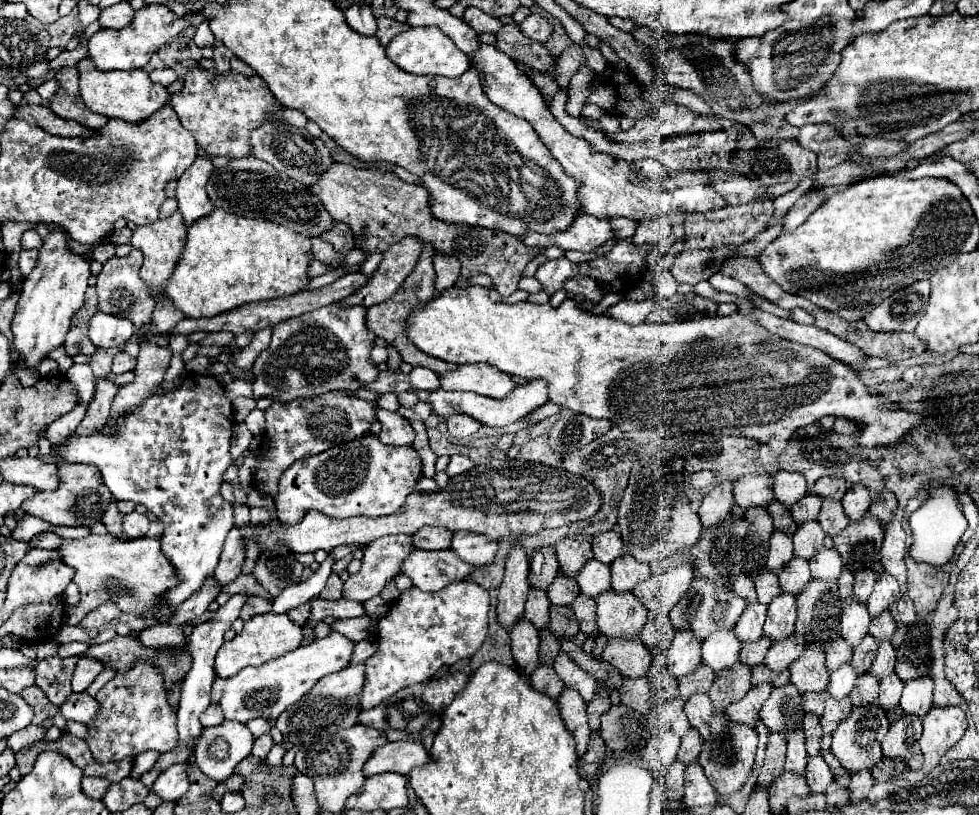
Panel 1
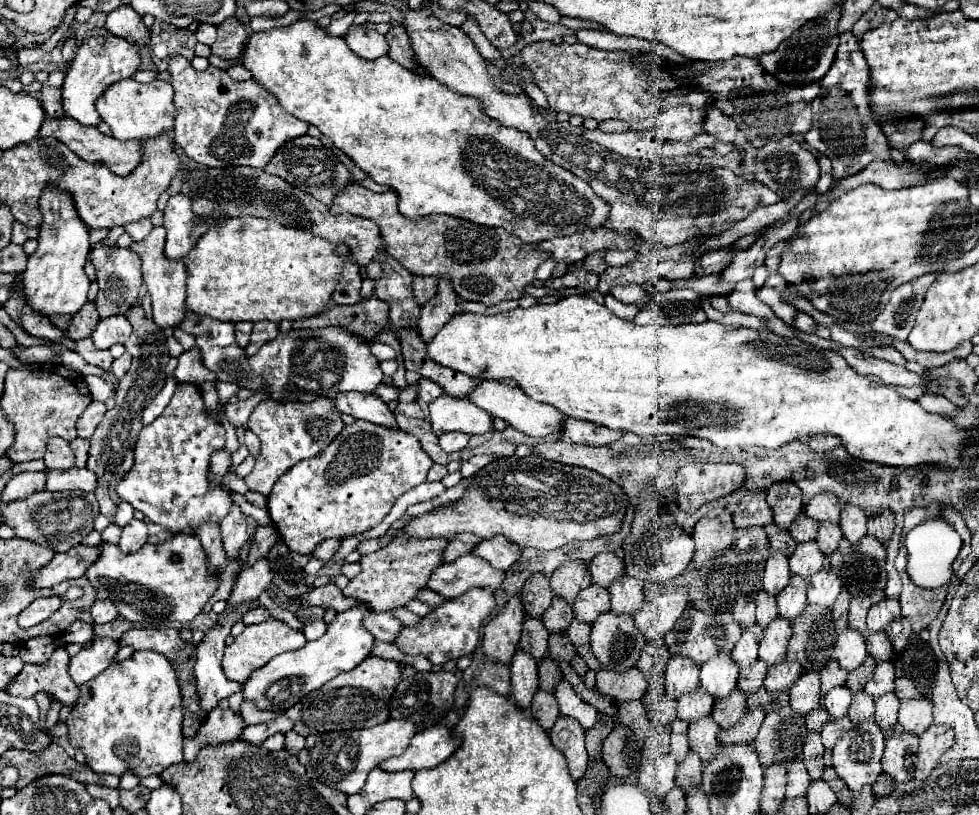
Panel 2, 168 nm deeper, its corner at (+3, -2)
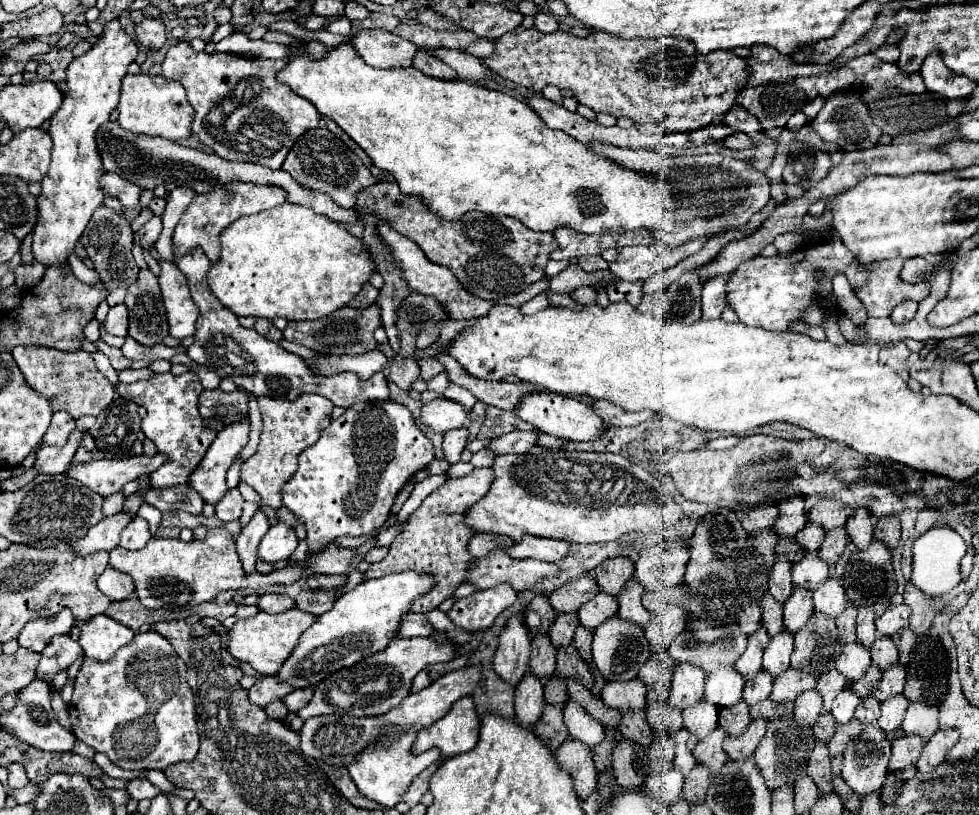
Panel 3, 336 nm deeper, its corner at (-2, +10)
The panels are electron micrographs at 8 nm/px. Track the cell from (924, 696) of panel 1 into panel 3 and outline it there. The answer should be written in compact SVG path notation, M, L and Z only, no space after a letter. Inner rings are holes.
M911 703L903 721L905 735L919 735L929 739L939 729L937 723L937 707L929 707L923 703Z

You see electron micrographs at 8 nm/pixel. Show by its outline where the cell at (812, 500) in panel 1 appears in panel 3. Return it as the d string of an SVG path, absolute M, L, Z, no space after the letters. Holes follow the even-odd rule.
M805 525L805 529L801 529L801 533L797 533L795 541L805 549L805 551L819 551L821 543L823 543L825 531L819 525Z

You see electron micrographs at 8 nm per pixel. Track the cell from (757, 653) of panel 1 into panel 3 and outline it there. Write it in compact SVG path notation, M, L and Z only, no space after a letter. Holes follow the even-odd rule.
M759 673L755 677L755 681L747 681L745 683L745 691L743 691L743 701L753 707L755 703L767 699L771 695L773 689L773 677L769 677L769 673Z

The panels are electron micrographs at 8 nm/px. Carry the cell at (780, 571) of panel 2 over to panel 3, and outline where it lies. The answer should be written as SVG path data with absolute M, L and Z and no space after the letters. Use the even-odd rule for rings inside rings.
M777 559L771 579L769 579L769 593L775 601L785 603L793 593L793 581L791 581L791 563L785 559Z

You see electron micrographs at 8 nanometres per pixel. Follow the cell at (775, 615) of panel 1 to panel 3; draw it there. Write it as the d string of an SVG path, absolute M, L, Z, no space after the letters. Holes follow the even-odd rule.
M781 631L779 637L773 637L765 649L763 671L767 671L771 677L779 677L789 669L791 653L793 653L793 637Z

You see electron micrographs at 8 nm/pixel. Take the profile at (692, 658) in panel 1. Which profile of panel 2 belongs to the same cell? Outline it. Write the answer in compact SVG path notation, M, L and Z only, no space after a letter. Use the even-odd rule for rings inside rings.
M672 655L666 669L666 693L668 697L676 699L682 693L698 689L698 675L700 669L694 661L682 655Z

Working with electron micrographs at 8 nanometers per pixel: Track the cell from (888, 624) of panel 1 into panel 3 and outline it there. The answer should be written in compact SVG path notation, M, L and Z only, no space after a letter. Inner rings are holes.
M879 635L877 641L871 645L871 659L873 659L873 665L877 665L881 671L895 665L899 661L899 655L893 639Z

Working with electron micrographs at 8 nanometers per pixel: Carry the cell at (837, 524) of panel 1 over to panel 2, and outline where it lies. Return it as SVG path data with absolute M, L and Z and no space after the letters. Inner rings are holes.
M822 523L820 529L818 529L818 535L816 535L816 541L818 541L818 547L824 555L830 555L836 551L838 543L842 539L842 529L838 523Z

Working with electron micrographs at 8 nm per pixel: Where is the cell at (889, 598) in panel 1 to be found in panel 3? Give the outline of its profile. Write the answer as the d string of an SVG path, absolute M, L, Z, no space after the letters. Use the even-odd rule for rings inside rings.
M901 603L901 605L891 605L887 607L887 611L875 621L877 625L877 631L885 637L891 637L895 635L897 631L901 631L903 627L909 627L909 615L911 615L911 609Z

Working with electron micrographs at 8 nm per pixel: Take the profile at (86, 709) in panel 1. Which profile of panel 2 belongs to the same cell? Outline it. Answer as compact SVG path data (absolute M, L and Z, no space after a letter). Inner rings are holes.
M56 649L46 665L24 665L4 691L14 697L32 697L44 691L52 693L62 705L72 707L80 697L80 689L68 677L68 661L66 649Z

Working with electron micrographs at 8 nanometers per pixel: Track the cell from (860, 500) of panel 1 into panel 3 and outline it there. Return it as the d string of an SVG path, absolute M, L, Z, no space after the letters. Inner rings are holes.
M861 509L855 515L849 517L845 531L849 535L849 539L857 545L857 549L865 551L869 547L869 543L873 541L873 523L871 523L871 513Z

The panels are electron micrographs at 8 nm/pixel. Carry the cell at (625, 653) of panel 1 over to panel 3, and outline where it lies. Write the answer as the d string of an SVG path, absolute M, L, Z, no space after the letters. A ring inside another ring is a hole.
M639 679L625 681L625 683L607 683L603 687L601 699L605 705L619 709L621 713L645 709L645 685L641 685Z

